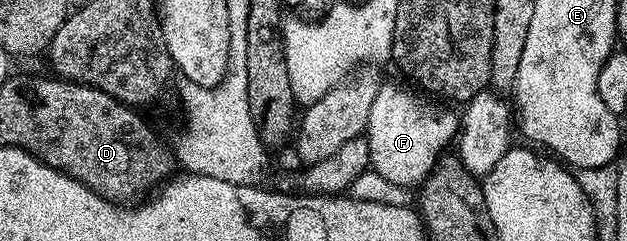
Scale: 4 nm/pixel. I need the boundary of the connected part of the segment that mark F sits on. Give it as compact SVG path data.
M379 85L376 100L372 100L372 108L368 112L364 135L370 150L370 169L392 184L405 188L421 187L435 173L438 157L449 146L451 149L460 129L457 113L453 114L442 106L433 106L429 97L415 93L402 86Z

